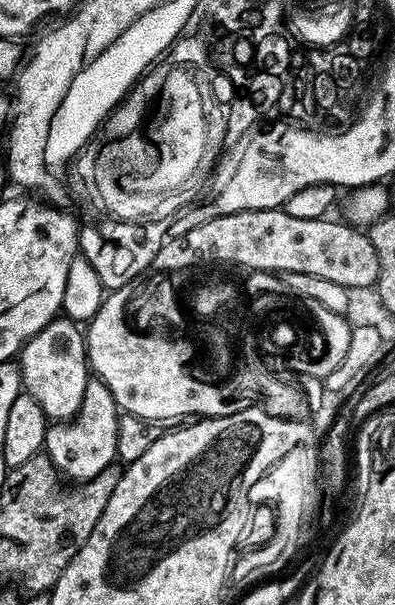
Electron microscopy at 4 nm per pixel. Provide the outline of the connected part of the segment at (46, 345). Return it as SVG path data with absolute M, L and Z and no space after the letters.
M58 316L35 336L25 341L19 355L21 381L28 394L37 399L46 419L72 419L83 404L84 390L91 379L87 361L87 338L82 327L72 318Z

